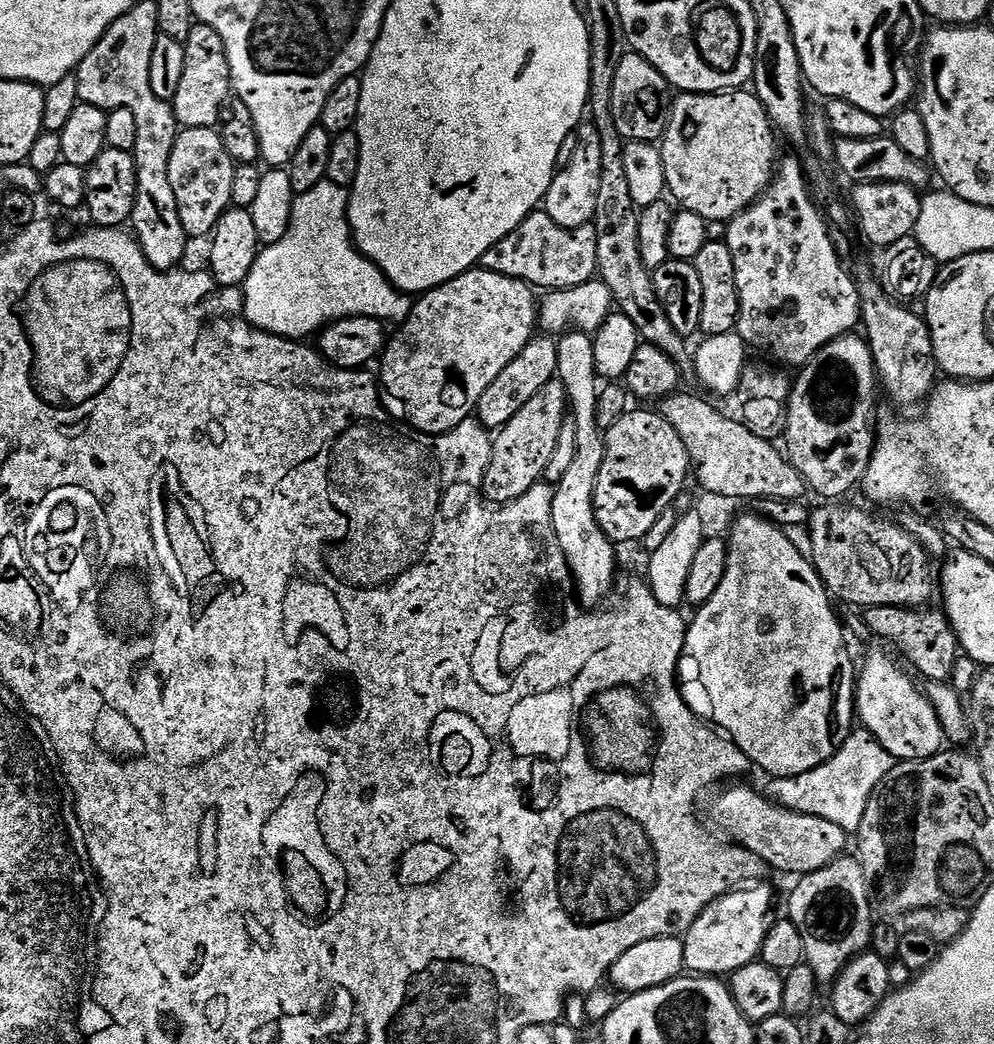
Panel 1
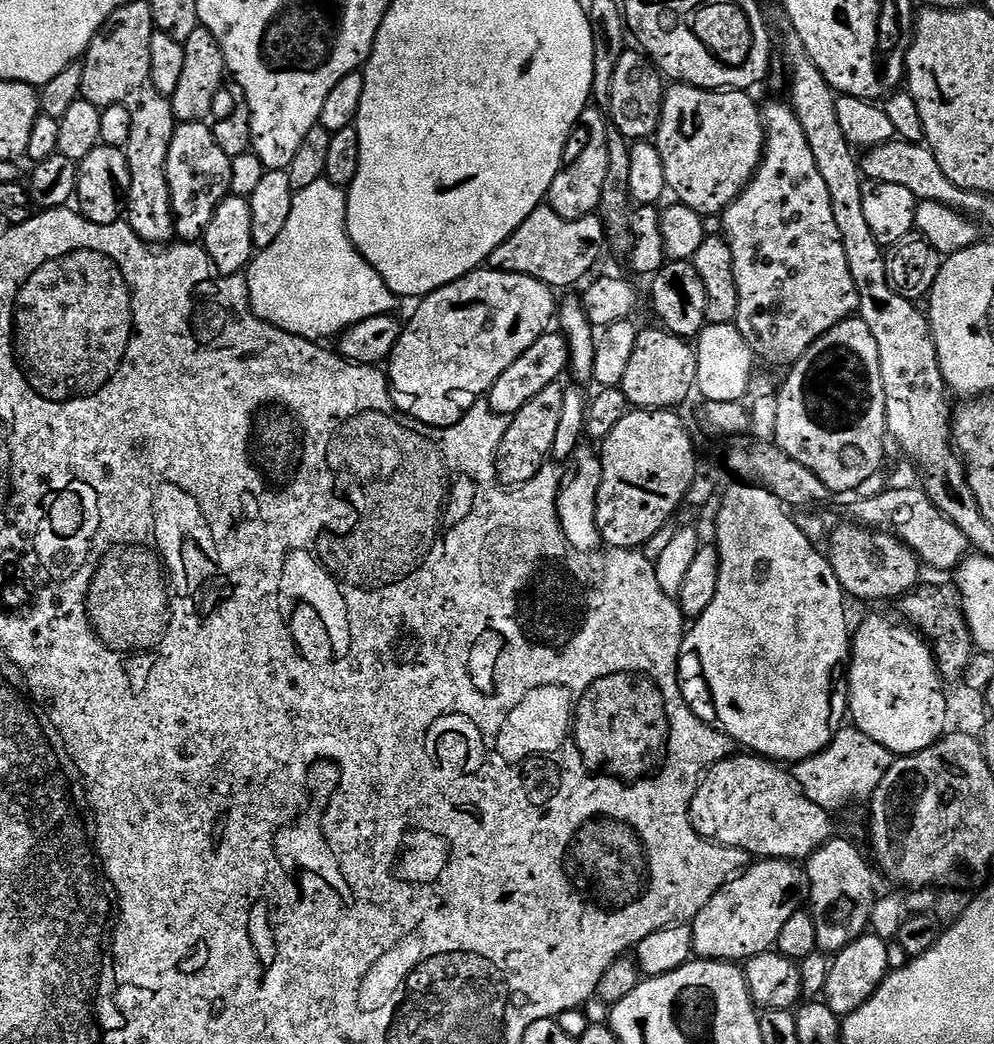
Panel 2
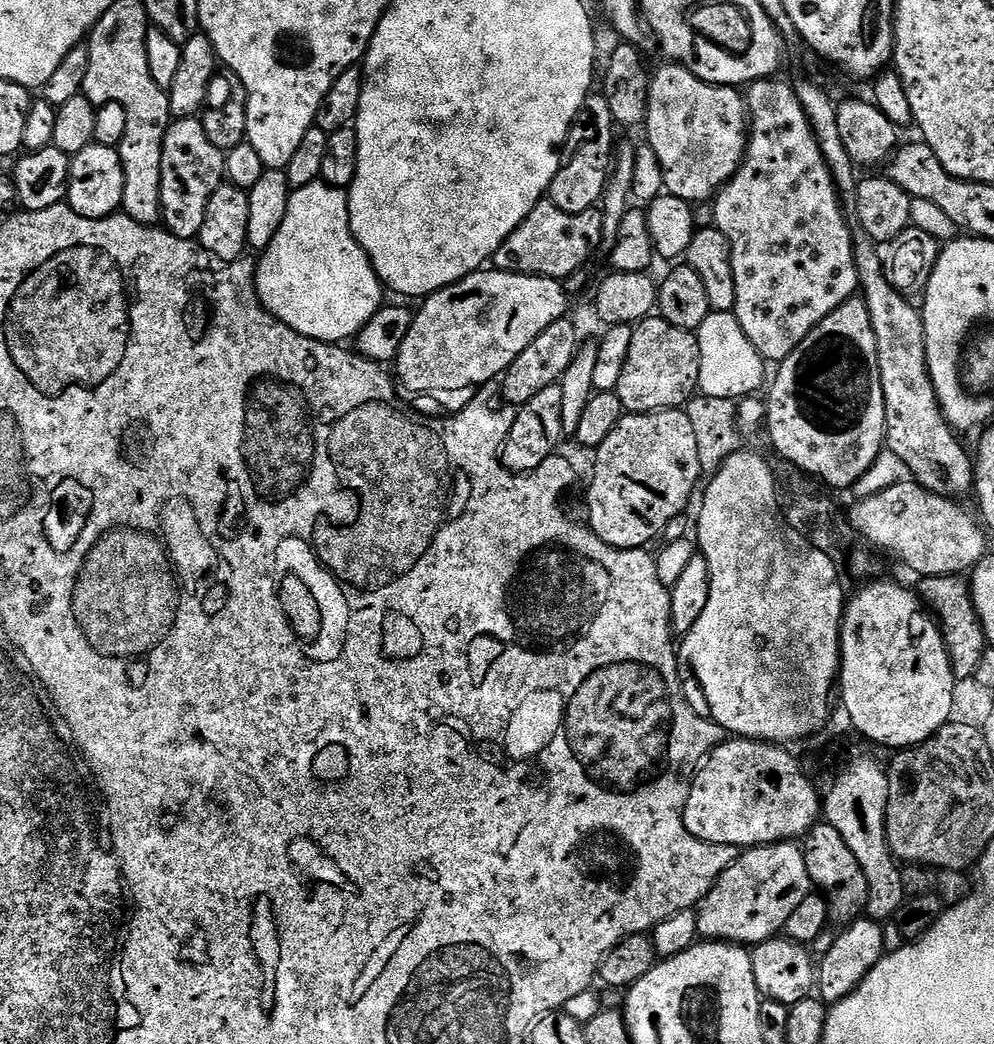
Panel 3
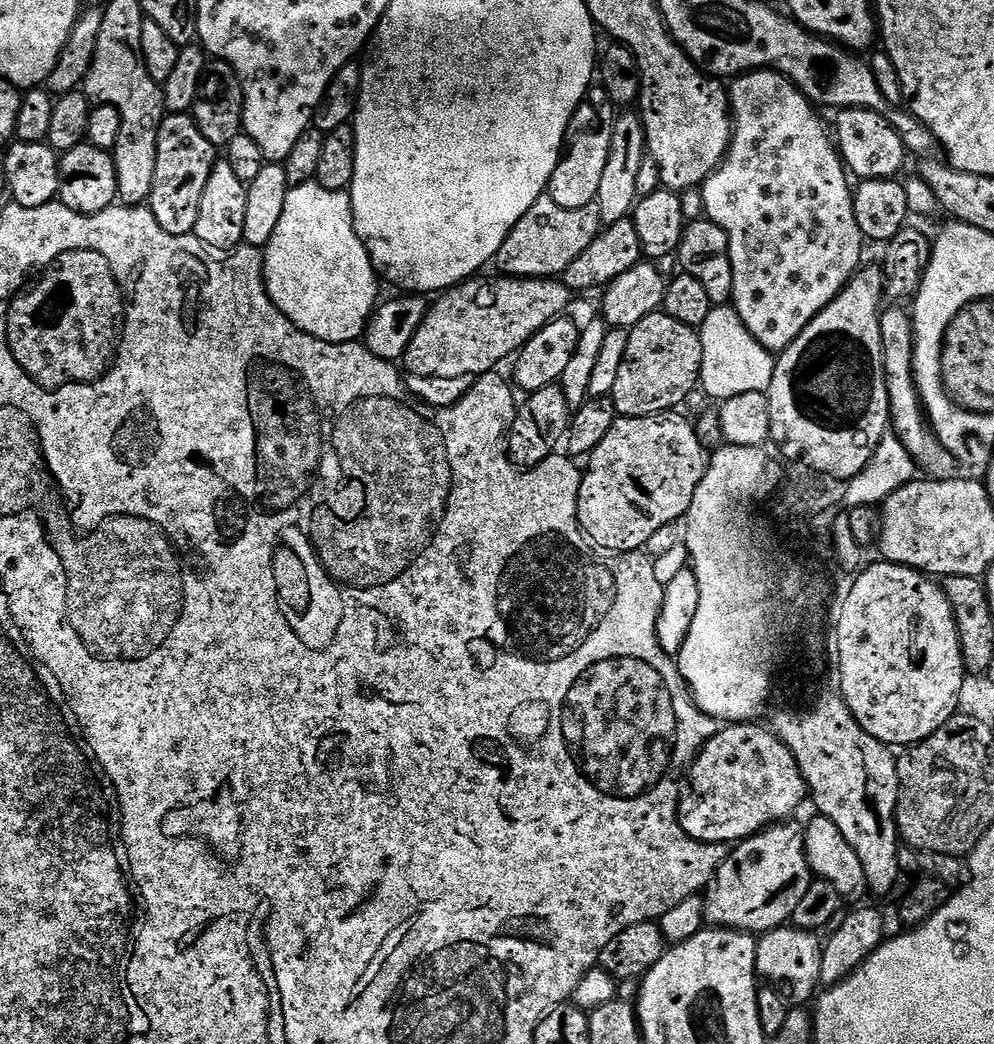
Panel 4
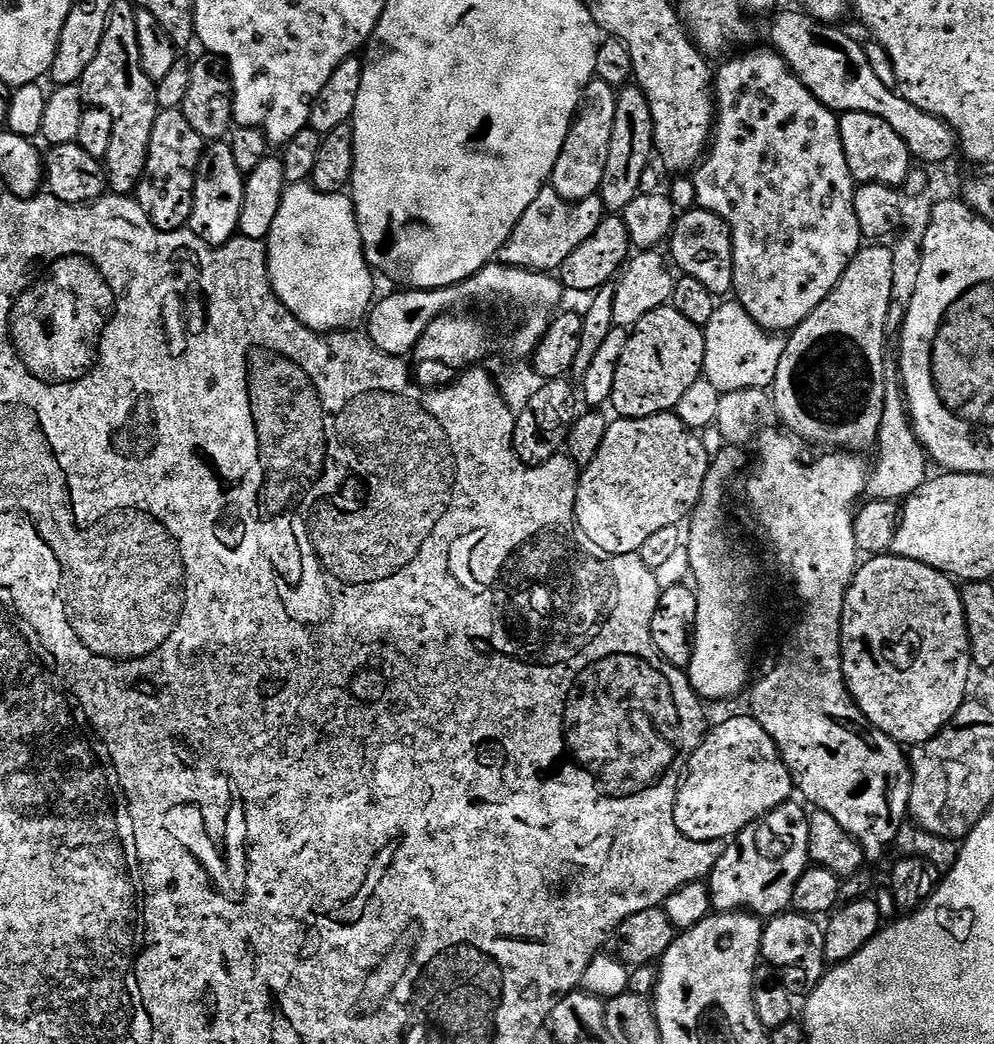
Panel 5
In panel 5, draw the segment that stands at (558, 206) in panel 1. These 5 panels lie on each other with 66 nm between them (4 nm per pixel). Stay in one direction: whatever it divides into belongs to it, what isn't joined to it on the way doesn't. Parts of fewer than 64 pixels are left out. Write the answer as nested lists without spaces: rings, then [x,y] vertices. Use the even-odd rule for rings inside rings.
[[[599,78],[592,79],[584,87],[584,98],[580,101],[576,118],[572,121],[571,130],[566,134],[566,142],[558,154],[558,162],[554,162],[554,170],[550,177],[550,186],[562,198],[566,198],[567,200],[581,200],[582,198],[590,198],[599,193],[602,186],[603,171],[606,167],[606,158],[609,153],[617,93],[617,89],[611,88],[610,85]]]

